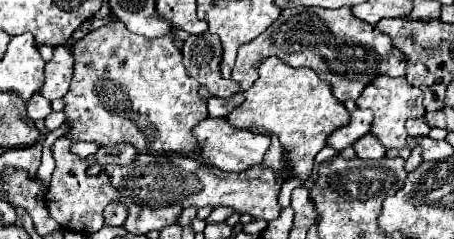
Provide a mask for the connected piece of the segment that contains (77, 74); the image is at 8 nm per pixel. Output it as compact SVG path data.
M121 20L107 22L105 26L89 32L75 44L75 70L69 92L63 96L65 102L65 124L69 126L65 138L71 142L95 142L99 146L113 146L119 142L133 144L137 152L177 152L191 154L199 146L191 136L191 128L207 118L205 100L199 96L197 80L189 78L181 62L181 50L173 40L184 42L190 34L175 28L171 34L161 38L145 38L125 28Z

